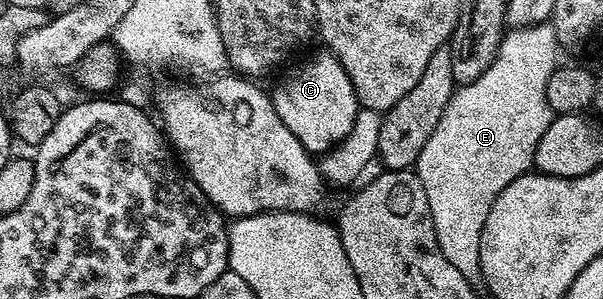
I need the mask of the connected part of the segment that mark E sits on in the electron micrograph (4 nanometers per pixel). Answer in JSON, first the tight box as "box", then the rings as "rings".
{"box":[413,22,557,282],"rings":[[[550,22],[511,28],[499,43],[499,52],[489,70],[485,70],[481,78],[456,87],[449,98],[449,106],[445,106],[445,114],[441,114],[441,122],[437,122],[437,130],[429,134],[429,142],[421,146],[421,154],[414,162],[413,171],[421,178],[421,186],[425,186],[425,198],[429,198],[429,210],[441,254],[445,254],[445,258],[461,270],[466,280],[475,282],[483,276],[481,234],[493,202],[501,190],[509,186],[509,182],[532,171],[538,143],[553,119],[545,98],[545,86],[549,82],[549,74],[553,74],[557,66],[555,48],[557,41]]]}

